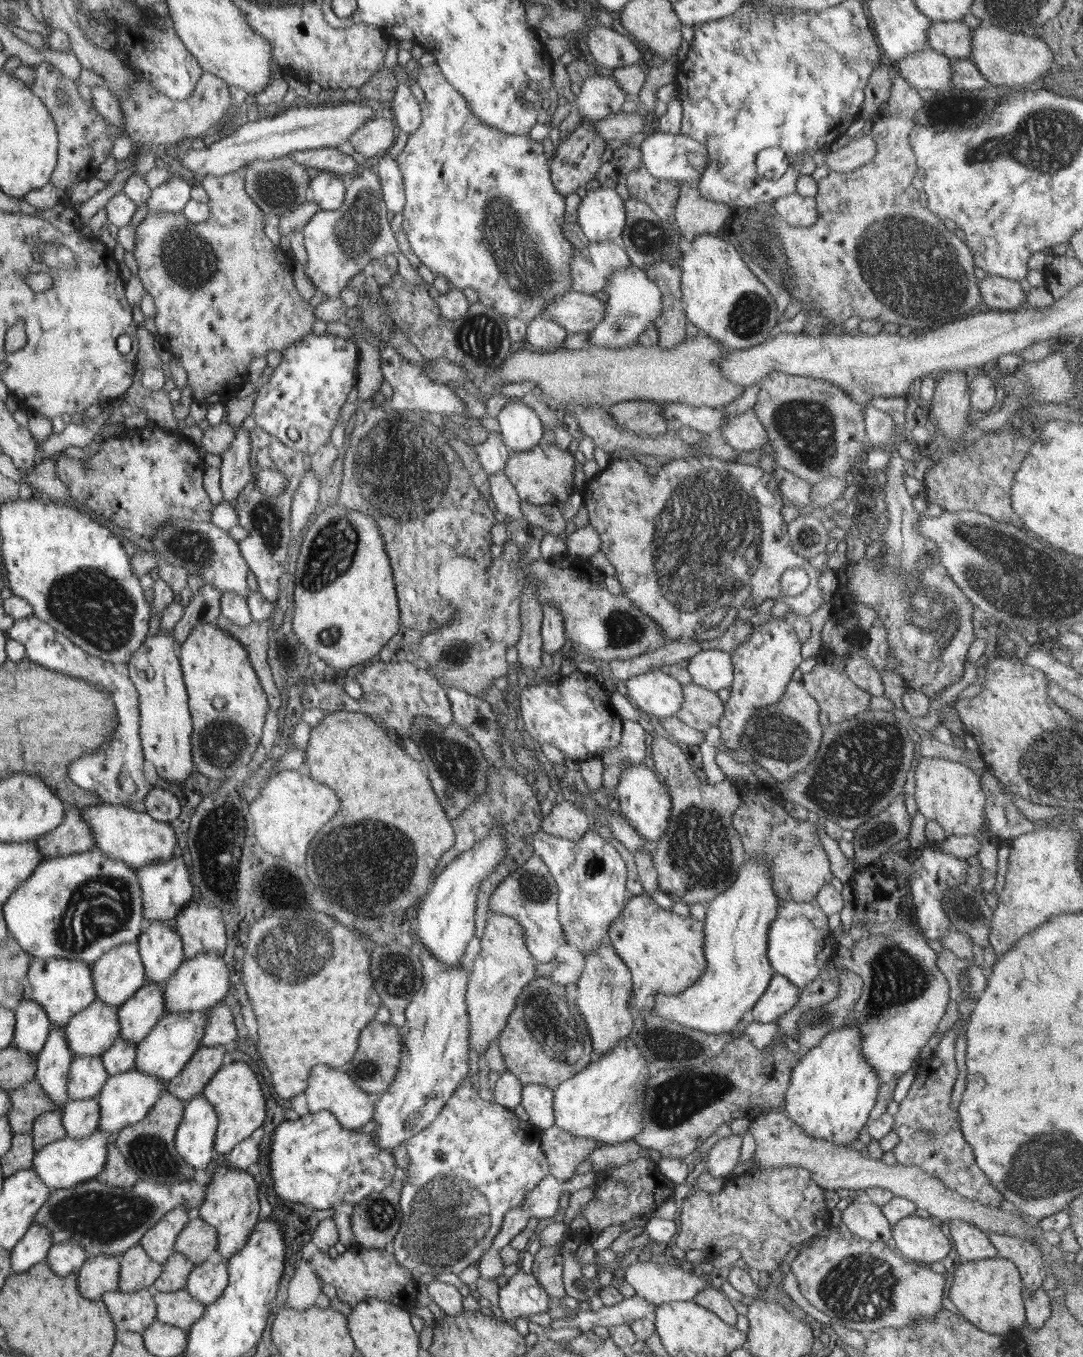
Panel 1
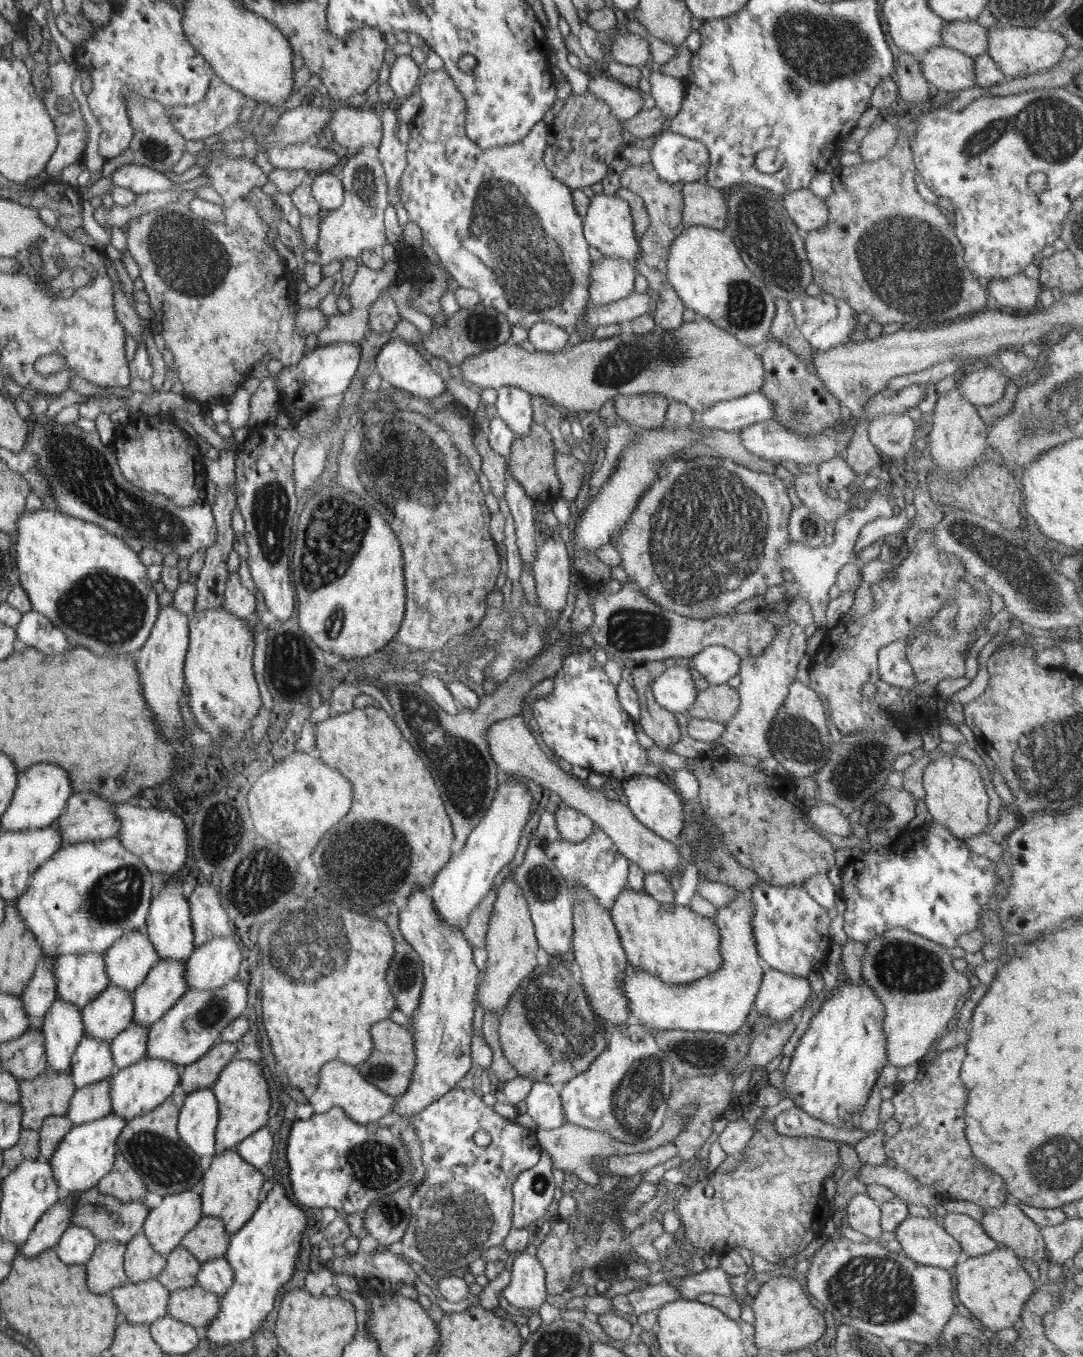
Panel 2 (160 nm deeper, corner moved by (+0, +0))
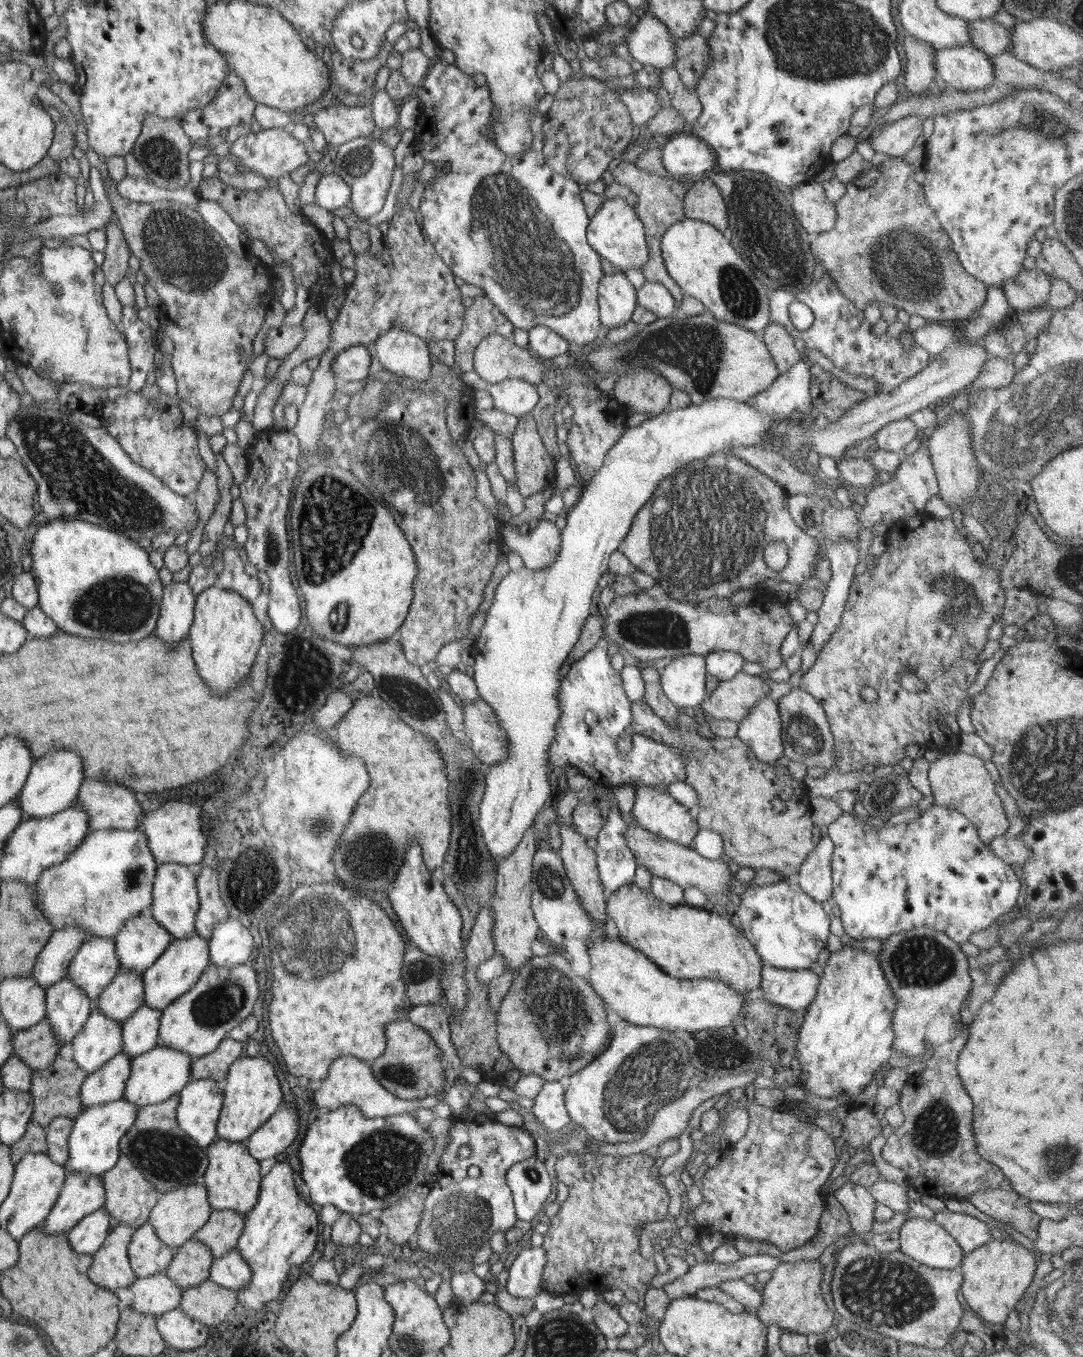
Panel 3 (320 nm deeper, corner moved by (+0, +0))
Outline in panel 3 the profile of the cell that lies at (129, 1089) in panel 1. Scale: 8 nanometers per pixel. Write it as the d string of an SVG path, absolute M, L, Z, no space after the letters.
M157 1046L131 1060L130 1077L126 1081L123 1097L135 1104L137 1108L168 1100L178 1090L184 1090L186 1082L190 1080L190 1055L166 1046Z

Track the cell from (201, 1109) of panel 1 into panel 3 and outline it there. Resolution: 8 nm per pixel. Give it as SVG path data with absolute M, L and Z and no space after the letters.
M194 1080L179 1092L177 1123L204 1150L218 1139L217 1124L225 1100L222 1085L214 1080Z

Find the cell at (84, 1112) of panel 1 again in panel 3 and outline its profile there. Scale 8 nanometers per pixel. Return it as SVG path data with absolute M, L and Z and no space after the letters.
M120 1052L98 1072L88 1074L81 1087L82 1110L121 1099L125 1094L126 1081L130 1077L130 1064L130 1056Z

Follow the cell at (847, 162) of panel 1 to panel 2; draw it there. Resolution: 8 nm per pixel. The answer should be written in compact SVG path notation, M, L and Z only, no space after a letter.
M891 118L884 120L874 128L869 128L868 133L860 141L858 153L865 162L881 159L886 156L899 139L899 128Z

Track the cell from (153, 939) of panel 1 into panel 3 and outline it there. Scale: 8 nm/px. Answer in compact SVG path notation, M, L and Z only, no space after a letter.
M164 863L157 867L157 876L153 882L153 904L150 912L164 925L172 939L183 939L196 932L199 890L196 890L194 874L178 863Z

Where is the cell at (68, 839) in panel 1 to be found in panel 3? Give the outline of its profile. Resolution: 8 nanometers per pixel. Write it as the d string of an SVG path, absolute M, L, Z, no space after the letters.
M103 778L84 780L81 792L77 796L75 804L82 806L89 814L91 830L134 830L139 828L140 820L144 815L138 803L139 794L132 789L114 781L105 781Z

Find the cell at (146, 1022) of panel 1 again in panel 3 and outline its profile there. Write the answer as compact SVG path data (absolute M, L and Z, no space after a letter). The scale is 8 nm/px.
M197 932L183 939L172 939L166 951L157 962L143 972L145 982L145 1005L156 1010L164 1010L177 999L185 995L201 978L210 966L211 954L209 940Z

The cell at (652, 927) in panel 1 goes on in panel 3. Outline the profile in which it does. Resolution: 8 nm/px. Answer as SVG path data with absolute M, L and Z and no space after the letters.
M633 882L617 888L607 896L607 916L617 931L617 935L631 947L648 957L661 971L677 979L718 979L731 986L740 995L756 990L761 985L761 970L764 967L755 946L742 931L730 923L730 918L712 908L696 908L690 905L669 905L656 898L650 890L638 888Z

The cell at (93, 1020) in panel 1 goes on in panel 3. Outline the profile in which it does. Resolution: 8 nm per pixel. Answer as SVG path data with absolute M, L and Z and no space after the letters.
M120 969L116 978L101 992L94 1004L100 1014L122 1025L140 1006L145 1005L143 973Z

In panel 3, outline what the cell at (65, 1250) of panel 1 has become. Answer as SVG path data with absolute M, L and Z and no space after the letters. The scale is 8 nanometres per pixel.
M98 1209L85 1216L67 1232L70 1246L78 1253L94 1256L112 1229L111 1219L107 1209Z

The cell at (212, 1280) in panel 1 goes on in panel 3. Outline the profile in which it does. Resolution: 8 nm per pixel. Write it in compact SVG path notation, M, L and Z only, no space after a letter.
M234 1250L214 1260L208 1280L222 1288L238 1291L250 1284L250 1279L250 1265L244 1260L241 1252Z

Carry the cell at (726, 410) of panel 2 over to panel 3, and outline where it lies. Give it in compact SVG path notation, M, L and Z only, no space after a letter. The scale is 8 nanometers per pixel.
M802 357L785 373L778 375L766 390L759 392L746 403L780 420L787 421L794 410L806 414L807 418L814 416L811 404L810 366Z

